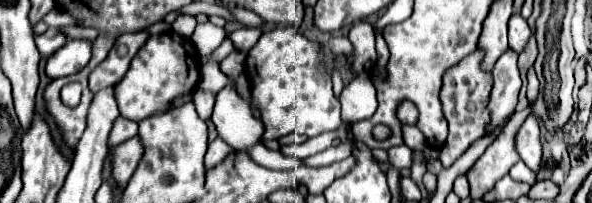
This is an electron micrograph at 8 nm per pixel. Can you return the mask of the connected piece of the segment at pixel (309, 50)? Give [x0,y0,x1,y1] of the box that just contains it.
[245,27,341,139]

